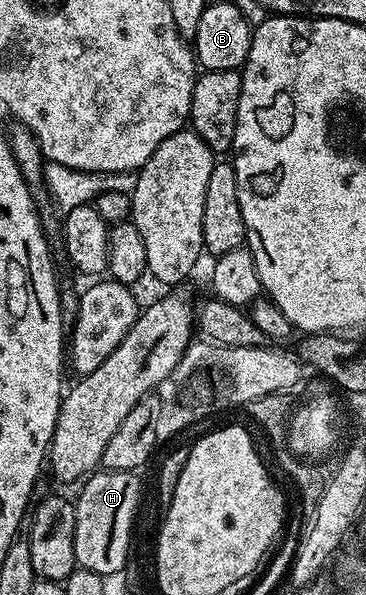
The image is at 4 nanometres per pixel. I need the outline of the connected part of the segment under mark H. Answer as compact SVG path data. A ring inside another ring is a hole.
M97 470L80 485L81 493L75 496L73 506L75 558L80 567L106 578L112 578L124 569L131 556L129 535L133 532L133 515L137 512L137 499L141 496L141 484L137 478L131 472Z

